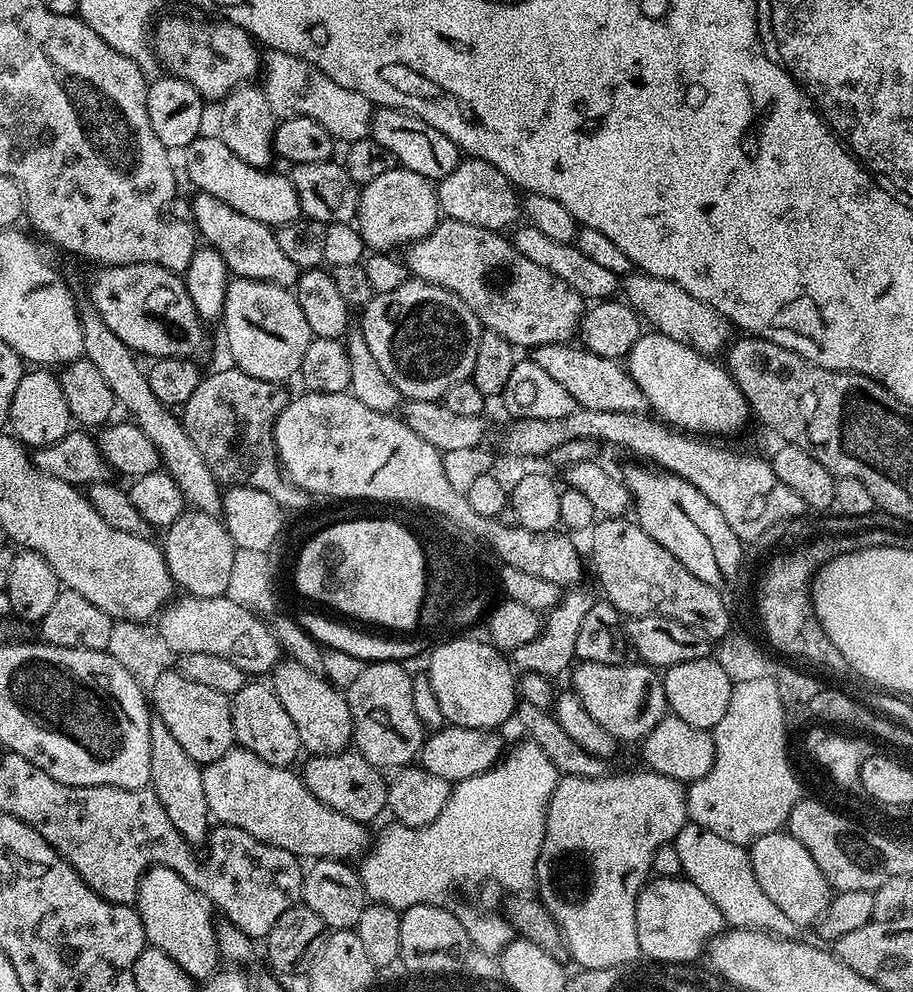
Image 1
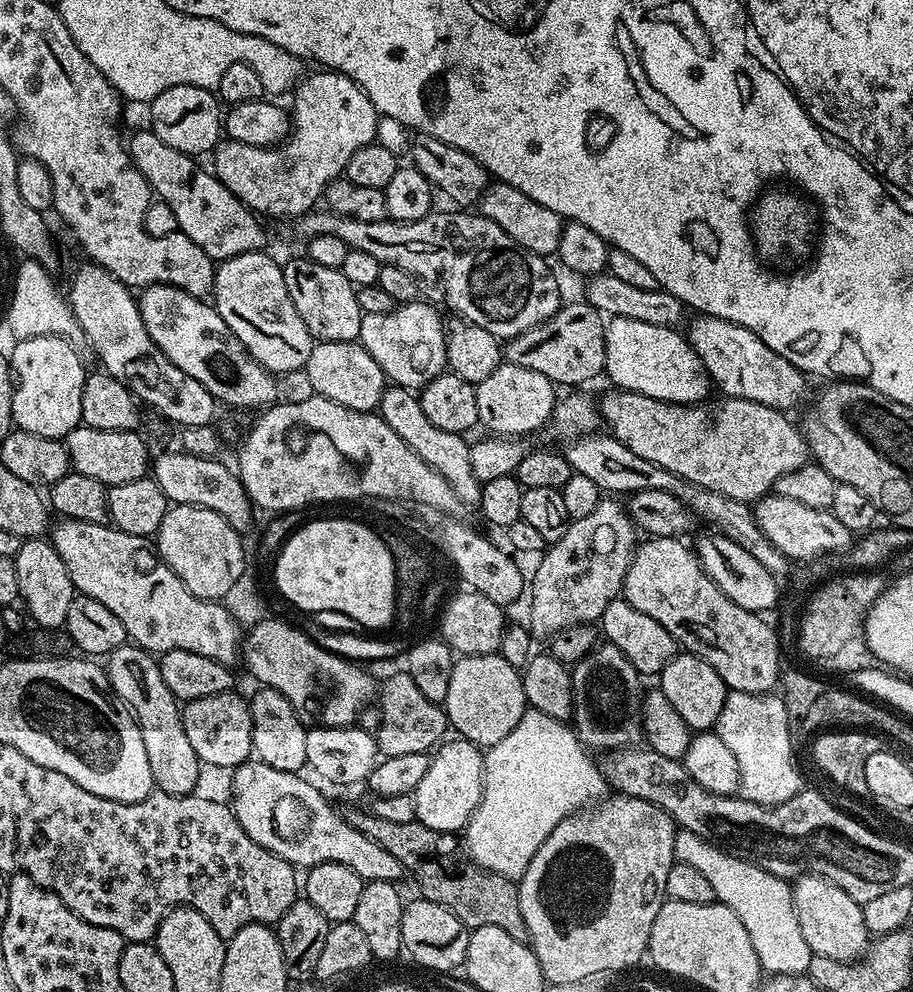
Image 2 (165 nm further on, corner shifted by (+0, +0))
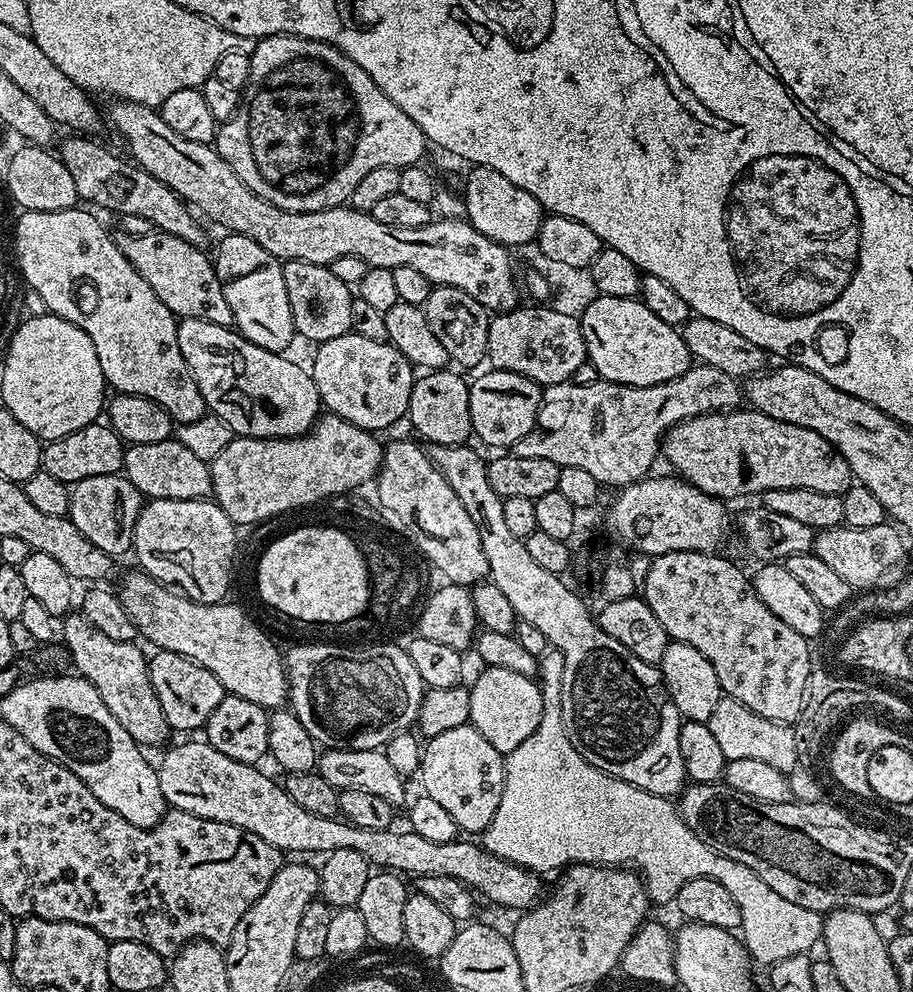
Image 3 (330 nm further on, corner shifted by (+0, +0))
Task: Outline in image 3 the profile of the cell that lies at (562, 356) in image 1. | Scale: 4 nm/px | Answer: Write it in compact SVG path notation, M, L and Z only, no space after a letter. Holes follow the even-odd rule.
M755 410L740 412L707 412L689 420L675 424L664 435L662 441L662 456L668 459L668 464L679 479L687 480L698 490L711 496L718 496L725 502L733 502L739 496L759 497L770 490L783 488L805 488L818 490L822 494L843 496L844 491L854 482L854 477L846 458L822 434L814 434L814 430L806 430L802 426L794 426L786 422L778 422L778 418L770 418Z

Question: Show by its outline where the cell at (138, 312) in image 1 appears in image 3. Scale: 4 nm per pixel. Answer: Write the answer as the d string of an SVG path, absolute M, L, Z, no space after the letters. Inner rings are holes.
M183 318L177 323L178 350L186 358L186 366L194 374L200 387L207 411L222 418L226 426L236 436L254 438L294 438L303 436L312 429L322 412L318 386L314 386L311 371L292 360L287 355L271 352L262 346L254 346L241 336L235 327L218 326L214 322L202 322L198 318Z

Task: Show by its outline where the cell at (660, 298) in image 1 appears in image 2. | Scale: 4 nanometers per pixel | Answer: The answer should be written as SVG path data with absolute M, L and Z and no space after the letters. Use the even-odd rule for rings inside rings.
M696 314L687 321L687 328L688 343L692 345L698 358L702 358L702 366L706 366L709 381L713 385L720 384L724 391L721 393L725 397L758 402L762 406L781 410L796 408L803 402L804 391L808 388L807 382L809 383L805 373L786 362L782 354L770 350L770 346L766 346L766 342L762 342L758 334L746 330L746 326L726 322L726 318Z

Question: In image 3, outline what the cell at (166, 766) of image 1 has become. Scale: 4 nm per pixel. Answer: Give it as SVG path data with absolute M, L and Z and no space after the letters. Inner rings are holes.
M82 614L69 615L63 624L62 643L72 651L75 671L89 680L98 694L102 694L106 710L122 722L126 734L133 736L137 744L162 743L170 735L170 729L166 714L162 714L162 702L158 702L158 694L154 694L154 686L150 682L146 652L144 656L143 650L136 648L135 643L114 642L114 638L106 638L106 634L102 634L102 630L94 630Z

